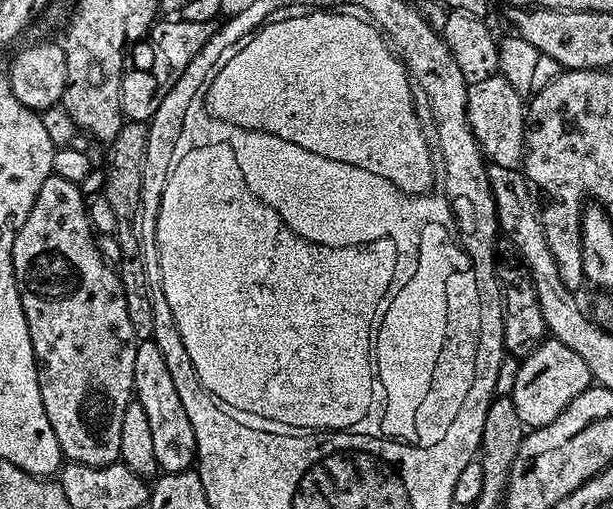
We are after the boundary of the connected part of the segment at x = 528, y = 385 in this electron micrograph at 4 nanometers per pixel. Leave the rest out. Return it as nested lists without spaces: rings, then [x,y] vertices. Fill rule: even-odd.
[[[548,337],[534,353],[520,360],[518,377],[514,377],[514,389],[510,398],[514,401],[514,409],[518,409],[518,417],[525,428],[535,429],[550,425],[558,413],[562,413],[578,393],[593,386],[594,380],[586,361],[574,353],[562,341]]]

